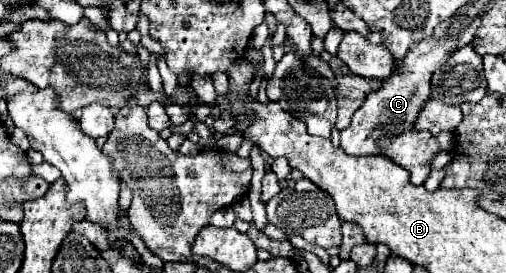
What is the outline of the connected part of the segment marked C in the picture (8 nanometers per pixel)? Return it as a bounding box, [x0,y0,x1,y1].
[340,19,480,155]

